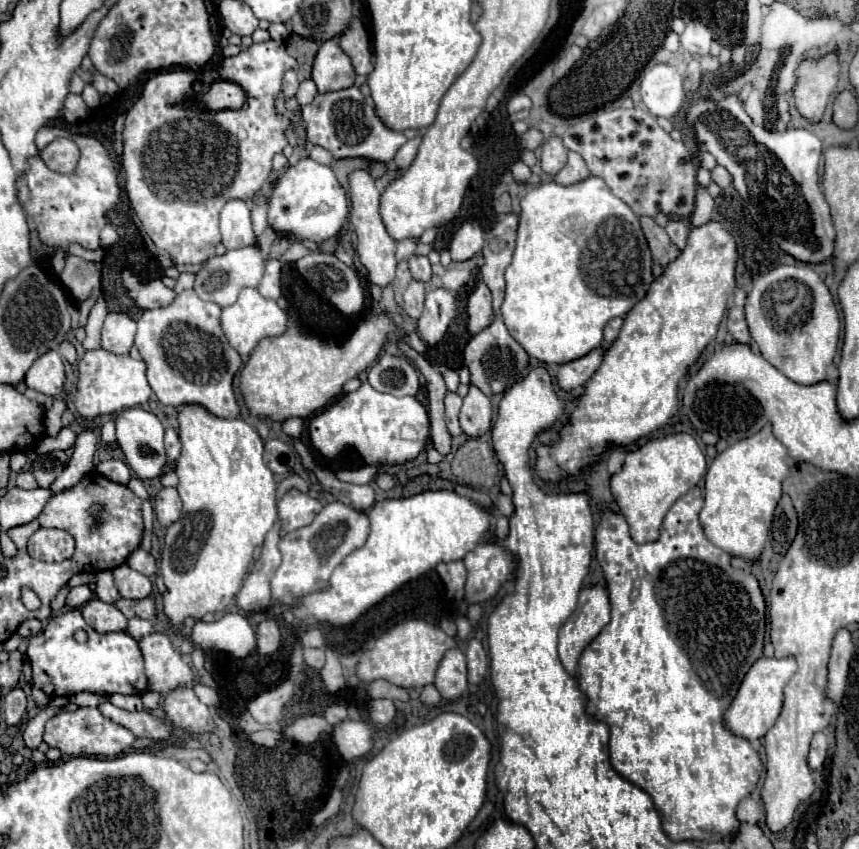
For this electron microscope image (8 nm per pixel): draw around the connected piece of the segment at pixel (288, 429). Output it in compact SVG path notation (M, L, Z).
M289 418L283 422L283 432L289 434L291 438L299 438L303 432L303 424L305 424L303 418Z

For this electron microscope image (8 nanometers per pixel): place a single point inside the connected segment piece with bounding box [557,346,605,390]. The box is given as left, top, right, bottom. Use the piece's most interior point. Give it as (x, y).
(573, 374)

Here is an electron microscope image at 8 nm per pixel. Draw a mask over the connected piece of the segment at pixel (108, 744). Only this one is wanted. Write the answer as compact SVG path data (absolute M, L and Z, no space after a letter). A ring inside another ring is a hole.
M77 708L73 712L61 712L49 718L43 734L43 740L49 744L49 748L57 748L65 756L103 756L103 758L115 758L117 754L127 752L133 746L135 738L137 736L131 730L125 730L125 726L113 722L111 718L105 718L97 708Z

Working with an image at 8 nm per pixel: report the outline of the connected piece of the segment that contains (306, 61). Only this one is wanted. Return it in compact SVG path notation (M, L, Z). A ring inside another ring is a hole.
M291 34L291 36L285 40L285 44L287 44L287 52L289 52L293 58L297 58L297 64L299 64L299 68L297 68L299 80L303 82L303 80L311 78L313 58L315 58L319 46L317 46L313 40L305 40L305 38L295 36L295 34Z

